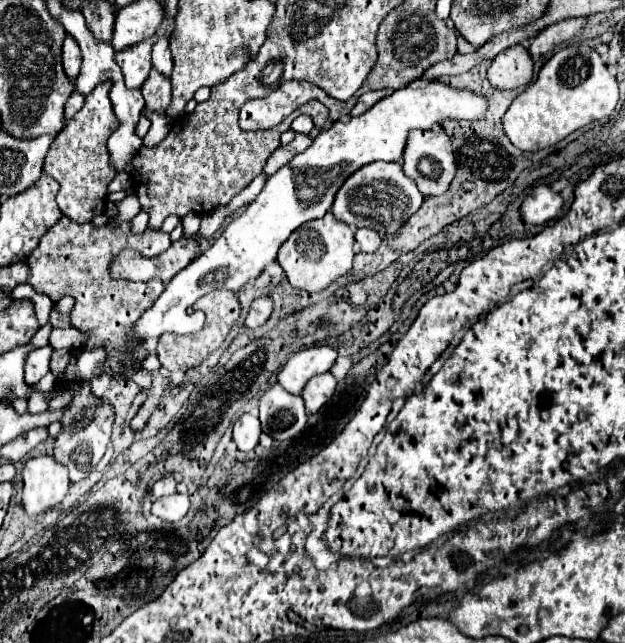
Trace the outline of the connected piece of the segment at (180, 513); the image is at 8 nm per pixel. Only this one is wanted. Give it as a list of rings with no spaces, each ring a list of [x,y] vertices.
[[[182,494],[164,496],[152,504],[152,514],[166,520],[166,522],[178,522],[186,516],[188,506],[190,506],[188,496],[182,496]]]

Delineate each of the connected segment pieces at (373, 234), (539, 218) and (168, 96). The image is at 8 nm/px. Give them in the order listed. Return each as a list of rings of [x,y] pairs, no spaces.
[[[372,228],[356,230],[358,250],[362,250],[362,252],[376,252],[380,248],[380,242],[382,242],[382,238],[378,236],[376,230],[372,230]]]
[[[540,184],[526,196],[522,202],[520,214],[526,224],[546,224],[560,216],[564,206],[564,198],[560,192],[552,190],[548,184]]]
[[[152,70],[148,76],[148,82],[142,86],[142,96],[146,100],[146,110],[156,114],[166,114],[170,102],[172,102],[172,86],[166,76],[162,76],[158,70]]]

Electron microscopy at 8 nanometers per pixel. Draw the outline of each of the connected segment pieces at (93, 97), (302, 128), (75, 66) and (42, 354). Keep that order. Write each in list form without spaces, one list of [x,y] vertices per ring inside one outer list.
[[[100,82],[88,96],[84,108],[66,122],[62,134],[58,134],[46,154],[44,172],[50,174],[58,184],[60,192],[56,202],[64,216],[74,222],[90,222],[94,216],[104,214],[106,208],[106,192],[108,184],[114,180],[116,172],[108,166],[108,150],[106,140],[112,134],[112,126],[116,126],[116,116],[110,104],[110,88],[112,82]]]
[[[298,116],[298,118],[292,122],[292,130],[294,130],[294,132],[304,132],[304,134],[308,134],[312,128],[314,128],[314,122],[312,122],[312,118],[308,118],[308,116]]]
[[[66,36],[66,40],[64,40],[62,64],[64,64],[66,74],[72,76],[72,80],[76,80],[76,74],[80,72],[80,66],[82,66],[82,50],[72,36]]]
[[[44,346],[44,348],[36,348],[36,350],[32,350],[32,352],[28,354],[26,366],[24,366],[24,378],[26,378],[26,382],[28,382],[30,386],[36,384],[36,382],[50,370],[48,364],[50,364],[52,352],[54,352],[52,346]]]

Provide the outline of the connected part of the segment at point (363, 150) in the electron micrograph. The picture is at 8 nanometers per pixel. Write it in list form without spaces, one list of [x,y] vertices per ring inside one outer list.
[[[434,80],[428,82],[426,88],[404,86],[376,102],[366,114],[350,118],[348,122],[334,122],[330,130],[324,130],[314,138],[308,150],[294,156],[266,180],[256,200],[250,202],[250,206],[228,224],[222,236],[166,284],[166,290],[136,320],[136,324],[130,328],[130,334],[140,338],[140,342],[148,342],[150,338],[158,338],[166,332],[182,336],[200,332],[204,322],[196,322],[192,314],[188,314],[188,308],[210,290],[236,288],[238,292],[242,286],[252,284],[264,272],[264,268],[276,260],[278,248],[298,226],[322,218],[332,208],[334,196],[348,176],[376,160],[402,160],[408,134],[414,128],[432,130],[446,120],[474,122],[484,118],[486,110],[488,98],[484,94]]]

